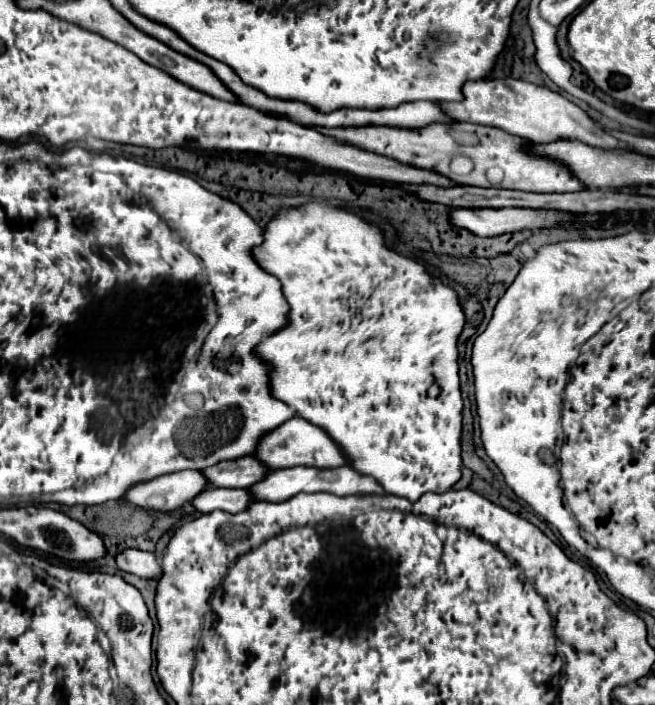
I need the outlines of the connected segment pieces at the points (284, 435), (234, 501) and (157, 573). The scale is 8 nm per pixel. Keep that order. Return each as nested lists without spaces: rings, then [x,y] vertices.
[[[291,418],[283,426],[275,428],[267,436],[263,436],[255,458],[259,458],[269,468],[293,468],[293,466],[315,466],[315,468],[339,468],[349,466],[347,458],[339,454],[339,444],[327,438],[327,432],[319,430],[319,426],[311,426],[305,418]]]
[[[211,486],[193,500],[193,506],[203,514],[209,514],[215,510],[237,514],[237,512],[247,510],[253,500],[255,496],[249,490],[219,490]]]
[[[125,550],[123,554],[117,556],[117,566],[123,572],[135,574],[139,578],[153,578],[159,580],[161,578],[161,566],[155,560],[155,556],[151,552],[141,552],[141,550]]]

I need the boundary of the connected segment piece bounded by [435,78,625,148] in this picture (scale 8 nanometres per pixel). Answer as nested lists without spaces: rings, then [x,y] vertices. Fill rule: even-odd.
[[[503,78],[503,80],[465,82],[461,92],[463,92],[463,100],[459,102],[435,102],[441,110],[447,110],[447,114],[451,114],[451,118],[455,118],[457,122],[499,126],[509,134],[531,138],[531,142],[577,138],[585,144],[599,148],[625,148],[619,142],[615,142],[613,136],[605,134],[581,108],[577,108],[561,94],[551,92],[549,88],[535,86],[531,82],[523,82],[515,78]]]

